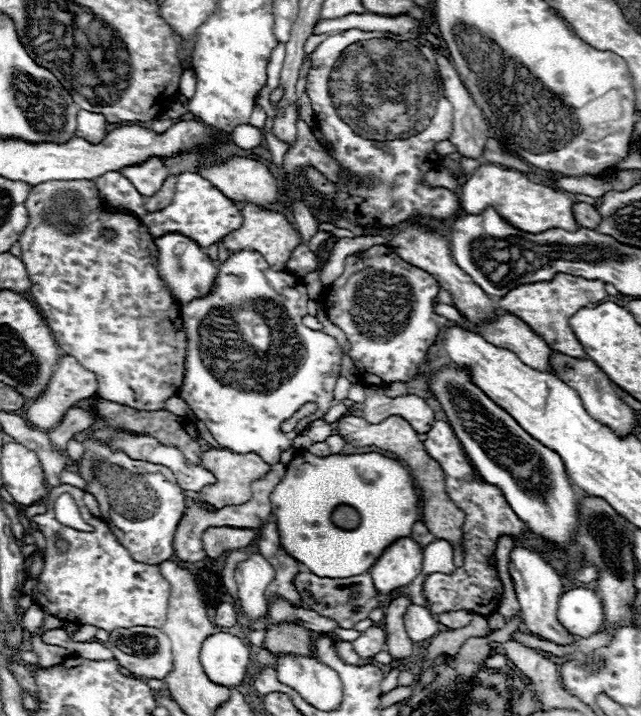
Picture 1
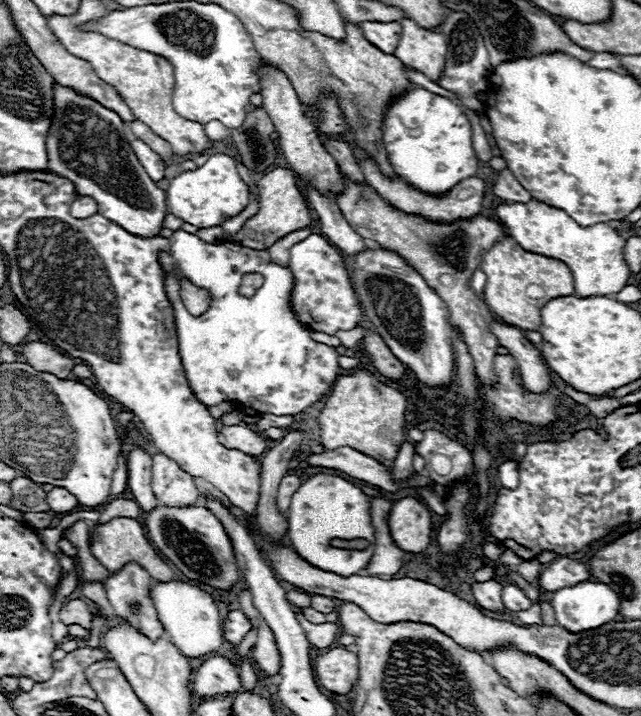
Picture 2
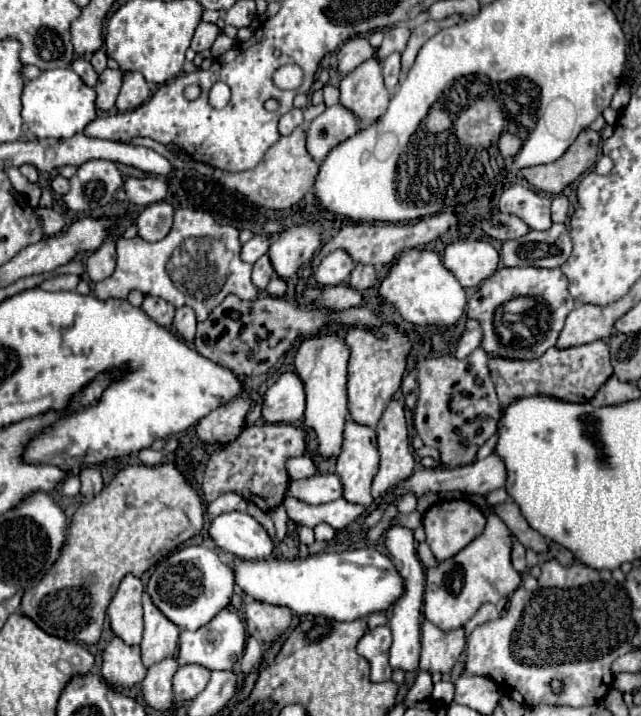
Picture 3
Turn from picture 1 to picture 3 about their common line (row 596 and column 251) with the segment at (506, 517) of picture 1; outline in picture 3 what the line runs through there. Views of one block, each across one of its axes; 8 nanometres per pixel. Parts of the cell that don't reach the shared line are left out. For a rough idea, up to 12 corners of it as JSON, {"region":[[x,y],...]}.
{"region":[[252,424],[216,450],[204,500],[236,492],[270,512],[288,488],[286,458],[304,428]]}

